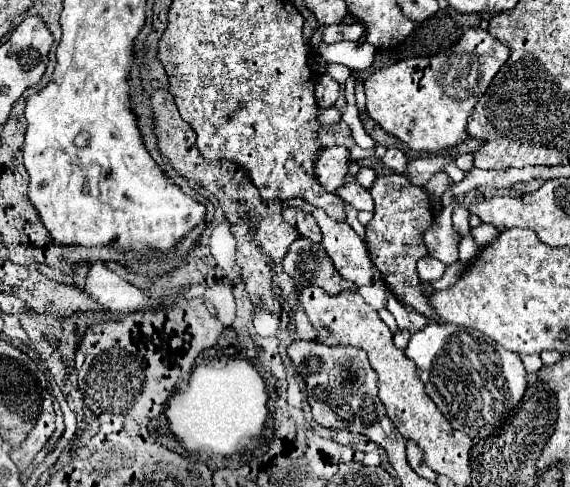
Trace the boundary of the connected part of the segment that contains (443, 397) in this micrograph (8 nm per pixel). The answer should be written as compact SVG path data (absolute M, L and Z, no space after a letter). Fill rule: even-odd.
M431 321L411 335L405 355L415 361L417 375L425 383L427 395L445 419L455 429L463 427L473 441L495 439L495 429L505 427L505 419L527 389L527 371L519 355L505 351L475 329Z

